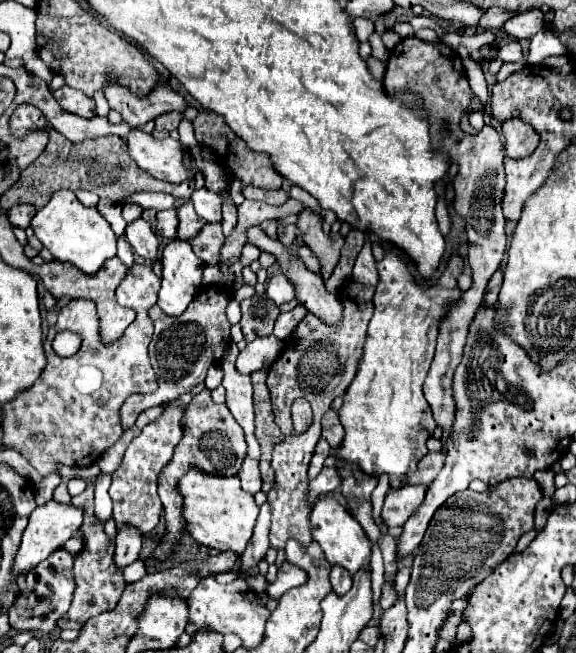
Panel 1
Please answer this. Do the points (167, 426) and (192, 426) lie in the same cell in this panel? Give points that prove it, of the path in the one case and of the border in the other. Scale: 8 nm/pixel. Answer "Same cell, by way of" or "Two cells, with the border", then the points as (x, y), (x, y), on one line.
Two cells, with the border (163, 506), (158, 493), (158, 479), (161, 472), (167, 467), (167, 464), (171, 463), (175, 448), (183, 439), (183, 418), (186, 416), (188, 405)

